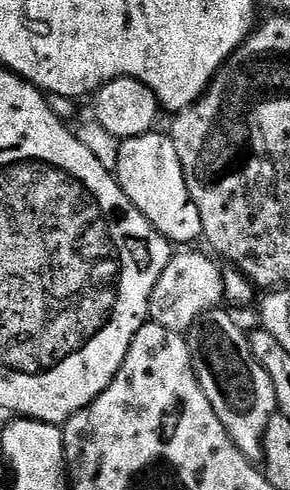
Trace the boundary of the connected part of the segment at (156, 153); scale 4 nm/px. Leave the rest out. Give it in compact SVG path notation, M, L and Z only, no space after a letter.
M151 130L142 136L121 141L116 179L136 210L140 210L140 214L144 214L158 232L175 245L190 246L194 239L202 236L200 210L196 210L196 202L192 202L186 185L182 169L184 160L178 157L179 145L169 135L166 136L161 136L158 130Z

